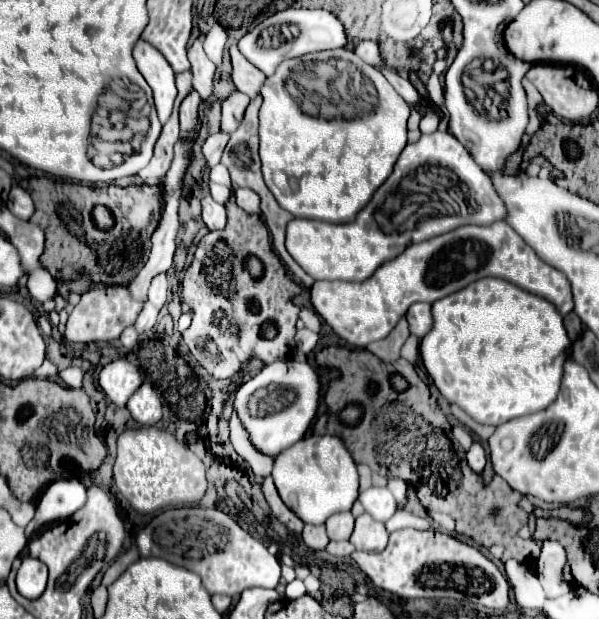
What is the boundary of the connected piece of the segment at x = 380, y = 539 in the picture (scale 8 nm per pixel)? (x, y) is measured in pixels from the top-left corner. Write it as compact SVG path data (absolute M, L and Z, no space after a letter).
M362 513L356 519L356 527L350 537L350 543L358 551L366 551L366 553L376 551L378 553L378 551L384 551L388 545L388 531L386 531L384 523L372 519L368 513Z

